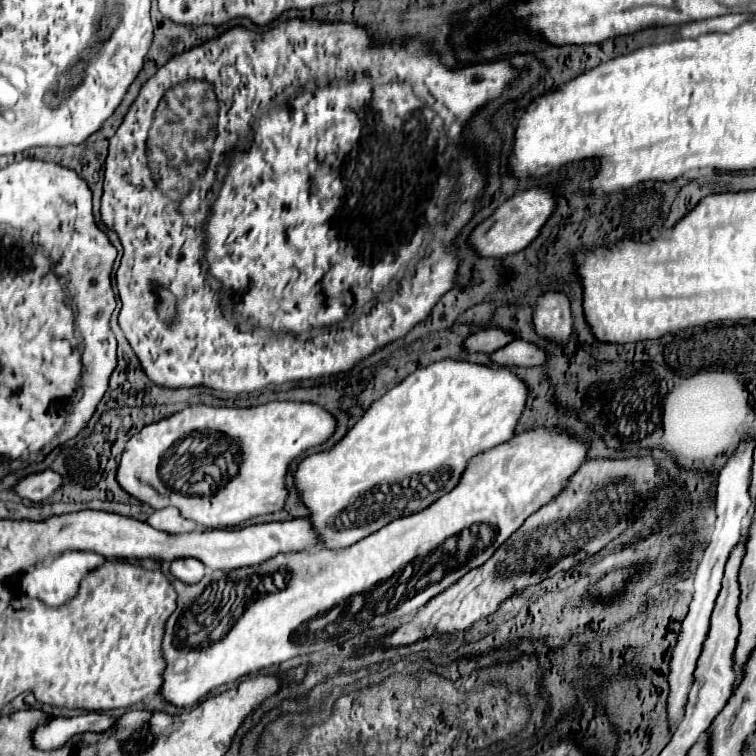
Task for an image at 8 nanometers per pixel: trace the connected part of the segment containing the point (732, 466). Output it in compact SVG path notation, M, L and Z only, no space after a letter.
M743 442L739 450L729 458L725 468L721 470L717 478L717 500L715 500L715 530L711 534L711 542L703 554L701 564L697 566L695 572L695 594L693 602L689 606L689 612L681 624L681 632L677 638L677 644L671 650L671 660L669 660L669 698L667 698L667 724L671 732L679 724L679 718L685 710L687 704L687 694L693 684L693 672L697 668L697 660L703 648L703 642L707 640L709 632L709 618L711 610L715 606L715 598L721 590L721 578L723 578L723 568L729 558L729 552L735 548L735 544L741 540L741 532L749 524L749 510L751 510L751 498L749 498L749 480L751 480L751 462L753 462L753 442Z

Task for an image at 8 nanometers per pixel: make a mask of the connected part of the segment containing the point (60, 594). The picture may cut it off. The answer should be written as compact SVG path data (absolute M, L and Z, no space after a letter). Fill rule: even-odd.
M65 552L57 558L49 558L49 560L37 564L33 570L29 570L21 578L21 588L27 596L39 598L47 606L59 606L59 604L65 604L65 600L69 602L71 596L77 594L77 588L79 588L79 582L83 580L83 576L87 572L91 572L93 568L97 568L99 564L103 564L103 556L99 556L99 554L93 554L93 552Z

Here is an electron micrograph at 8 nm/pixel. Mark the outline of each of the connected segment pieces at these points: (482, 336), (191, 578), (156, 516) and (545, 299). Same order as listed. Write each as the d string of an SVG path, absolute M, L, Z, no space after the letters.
M485 328L479 330L475 334L469 334L463 340L463 348L467 352L495 352L497 348L503 348L505 344L509 344L513 340L513 336L507 330L499 330L499 328Z
M181 558L181 560L173 560L169 566L171 574L185 582L185 584L197 584L203 576L205 576L205 566L195 560L195 558Z
M168 506L157 510L146 521L153 528L171 534L186 533L195 530L195 522L181 517L178 508Z
M561 292L543 294L537 302L533 324L535 324L535 332L541 338L547 338L557 346L565 346L573 330L571 308L569 308L569 300L565 300L565 294Z

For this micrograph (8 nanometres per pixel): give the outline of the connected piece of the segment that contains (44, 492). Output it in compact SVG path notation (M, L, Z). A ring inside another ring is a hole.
M43 470L23 476L13 486L13 492L17 492L21 498L27 498L31 502L41 502L49 498L59 486L61 486L61 476L53 470Z

